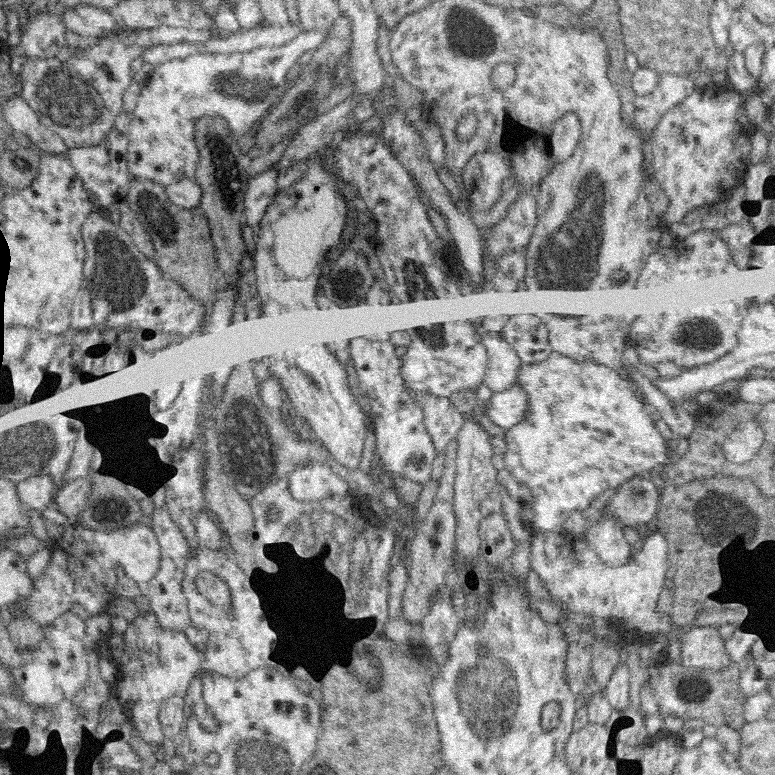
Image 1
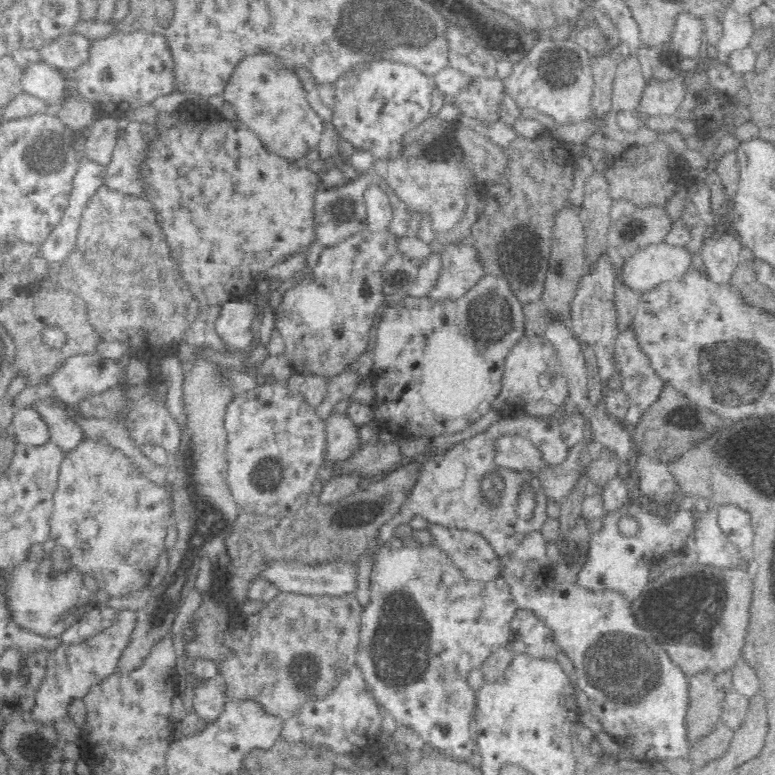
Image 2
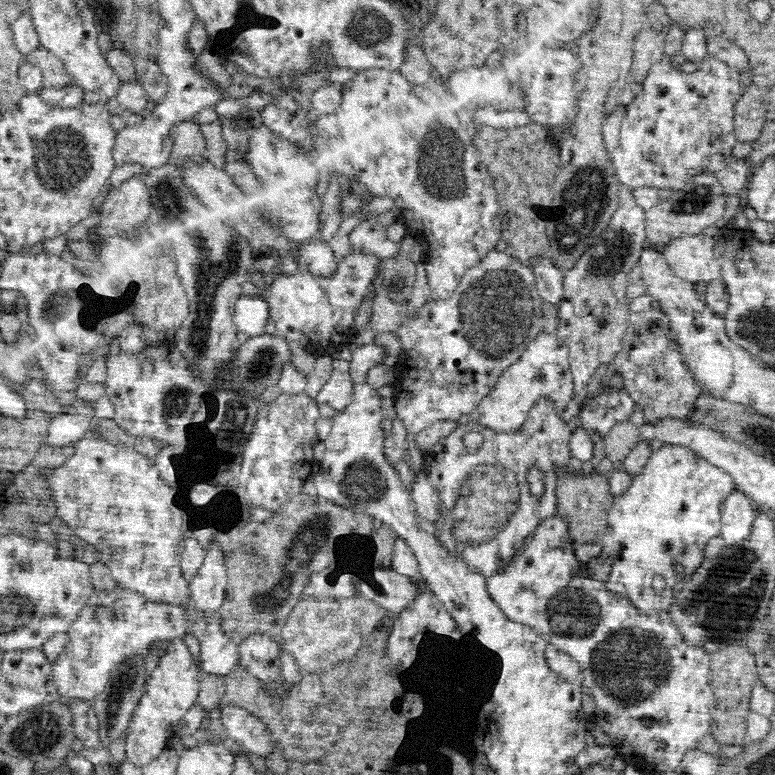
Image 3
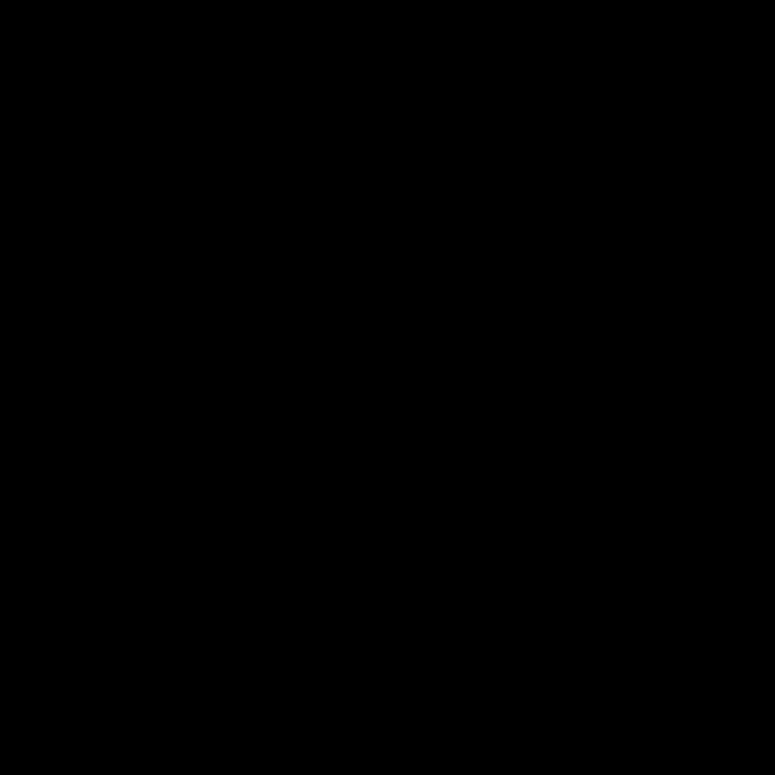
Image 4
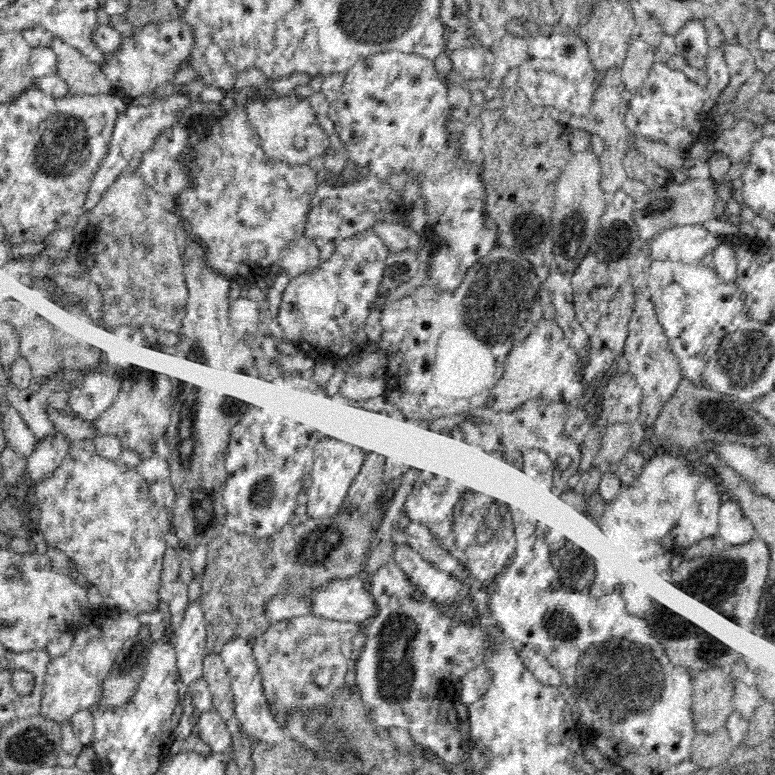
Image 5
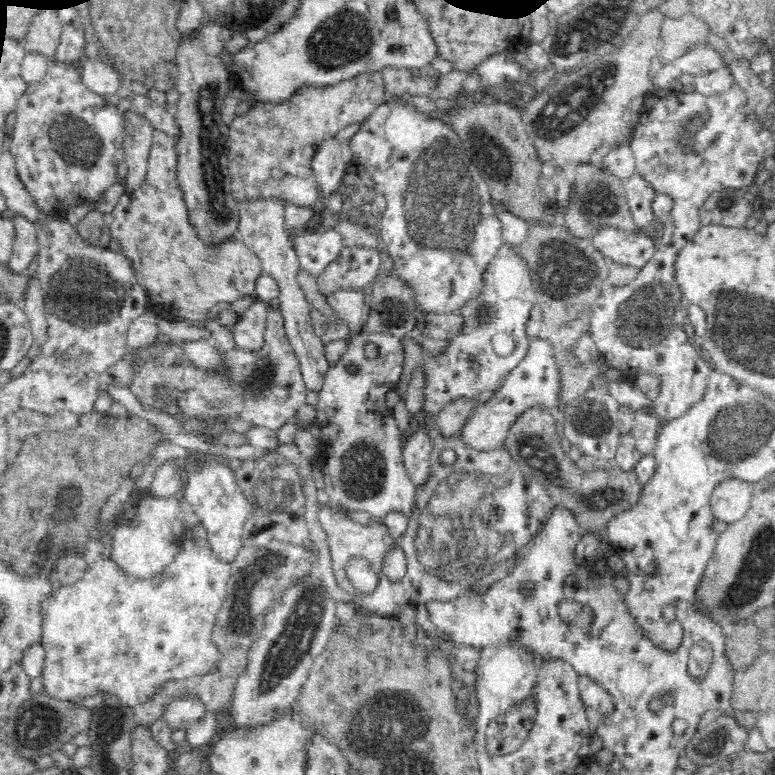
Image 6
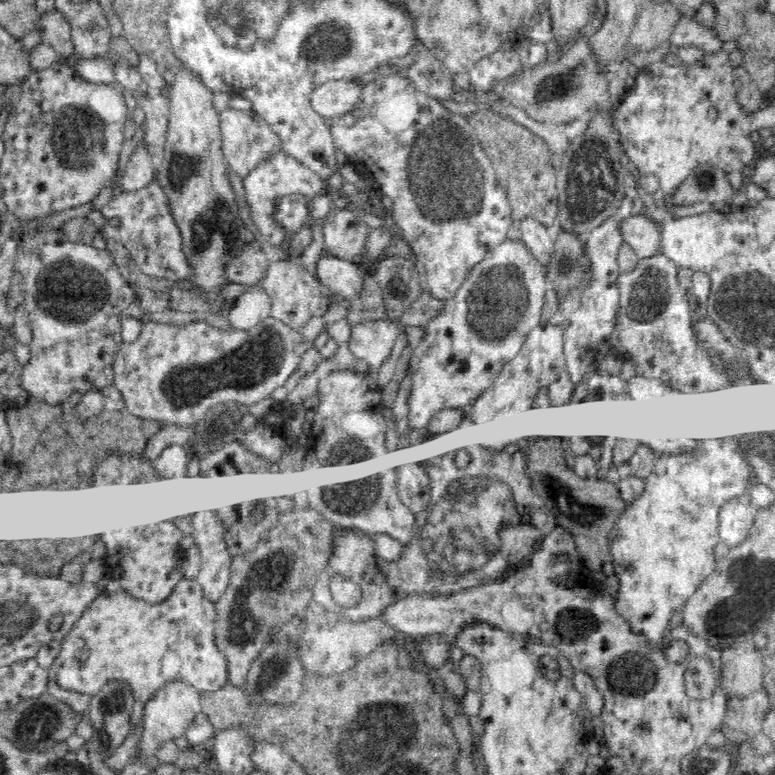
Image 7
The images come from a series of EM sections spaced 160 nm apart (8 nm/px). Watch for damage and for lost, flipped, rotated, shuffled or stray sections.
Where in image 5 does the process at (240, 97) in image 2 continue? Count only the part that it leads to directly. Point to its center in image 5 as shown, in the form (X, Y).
(288, 125)

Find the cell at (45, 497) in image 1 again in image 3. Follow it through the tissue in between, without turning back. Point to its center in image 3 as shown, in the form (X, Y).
(738, 518)

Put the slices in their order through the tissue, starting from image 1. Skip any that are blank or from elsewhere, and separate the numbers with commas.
1, 6, 7, 3, 5, 2

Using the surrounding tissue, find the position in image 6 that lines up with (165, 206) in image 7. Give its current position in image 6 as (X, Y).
(169, 217)

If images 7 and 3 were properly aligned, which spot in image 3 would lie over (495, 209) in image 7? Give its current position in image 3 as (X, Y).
(492, 215)

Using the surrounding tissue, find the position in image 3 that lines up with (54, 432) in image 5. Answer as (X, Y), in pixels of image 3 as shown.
(63, 419)

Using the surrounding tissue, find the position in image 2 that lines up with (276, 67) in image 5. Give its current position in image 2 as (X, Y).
(273, 73)

